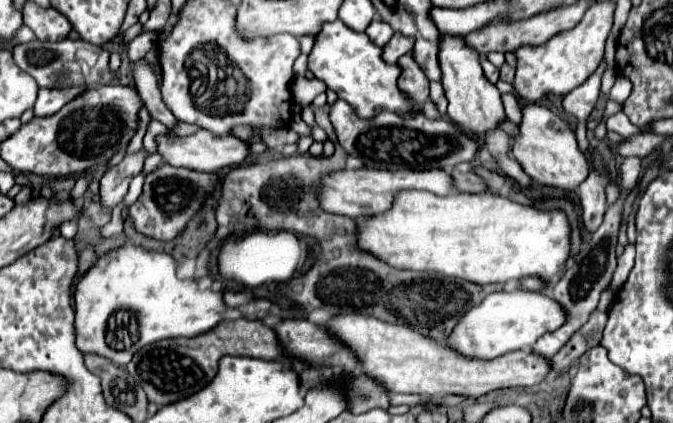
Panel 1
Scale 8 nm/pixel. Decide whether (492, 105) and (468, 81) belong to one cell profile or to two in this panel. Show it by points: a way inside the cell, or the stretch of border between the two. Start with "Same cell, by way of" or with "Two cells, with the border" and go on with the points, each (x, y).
Same cell, by way of (480, 88)

